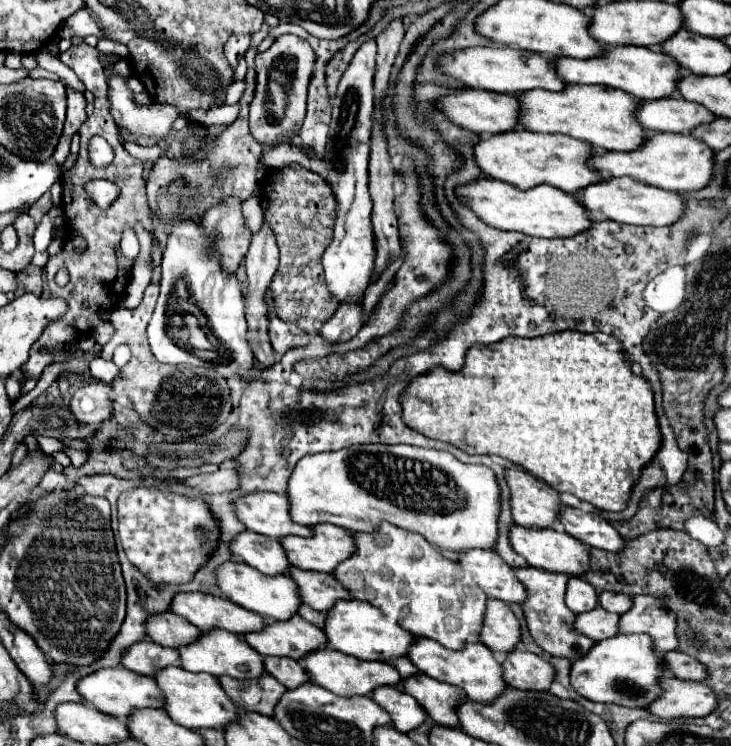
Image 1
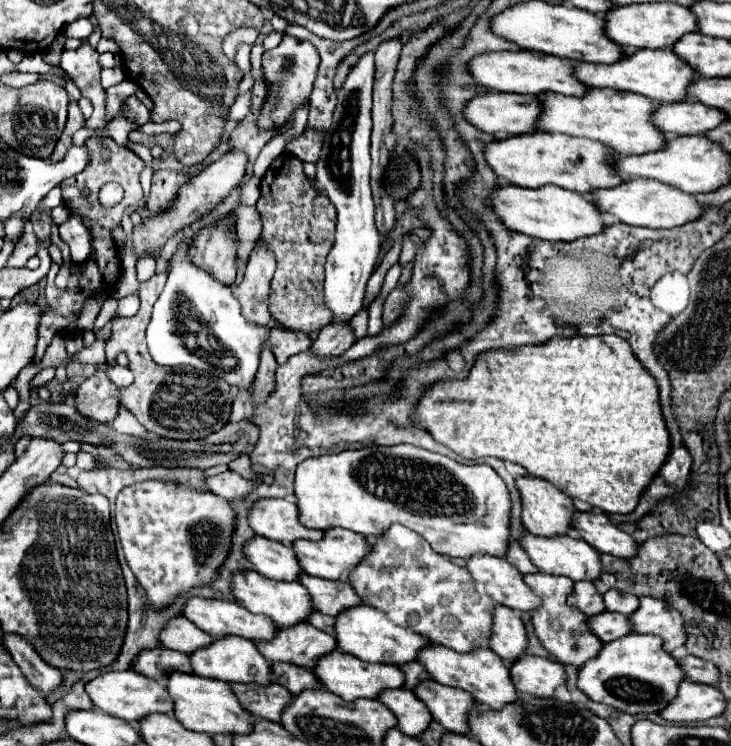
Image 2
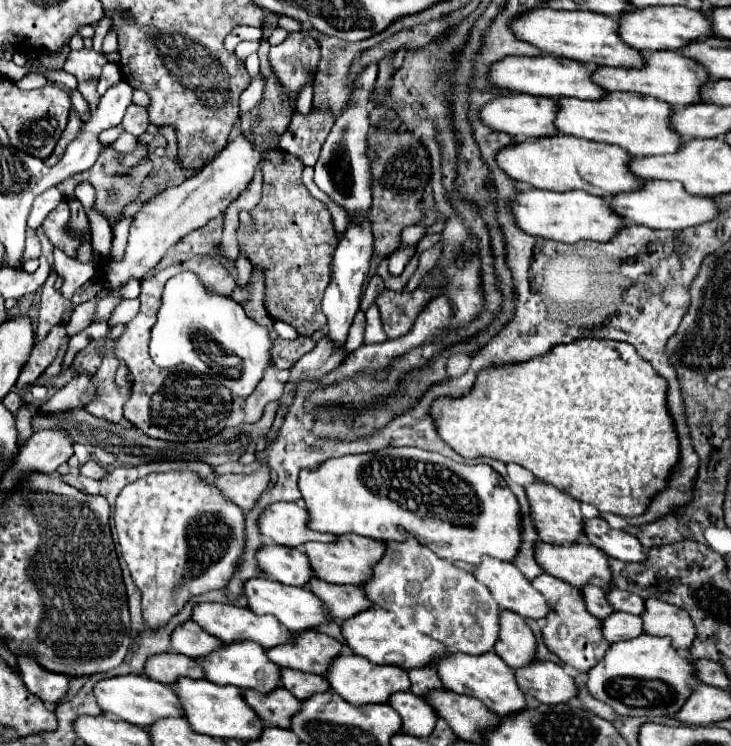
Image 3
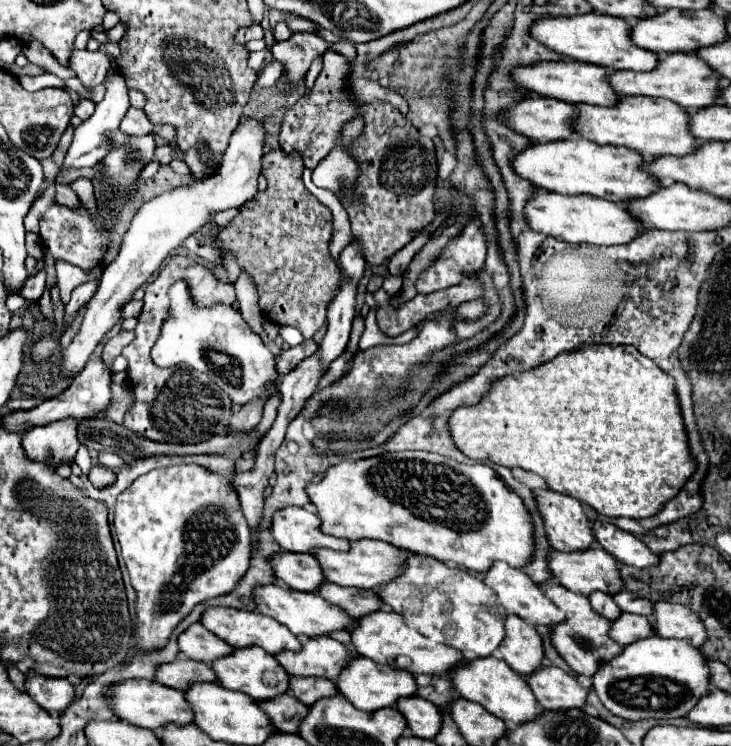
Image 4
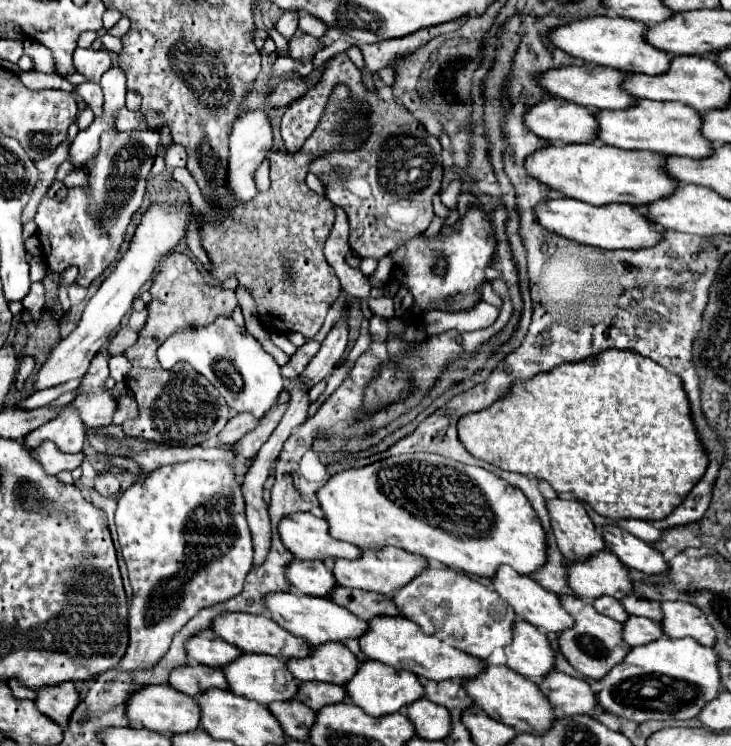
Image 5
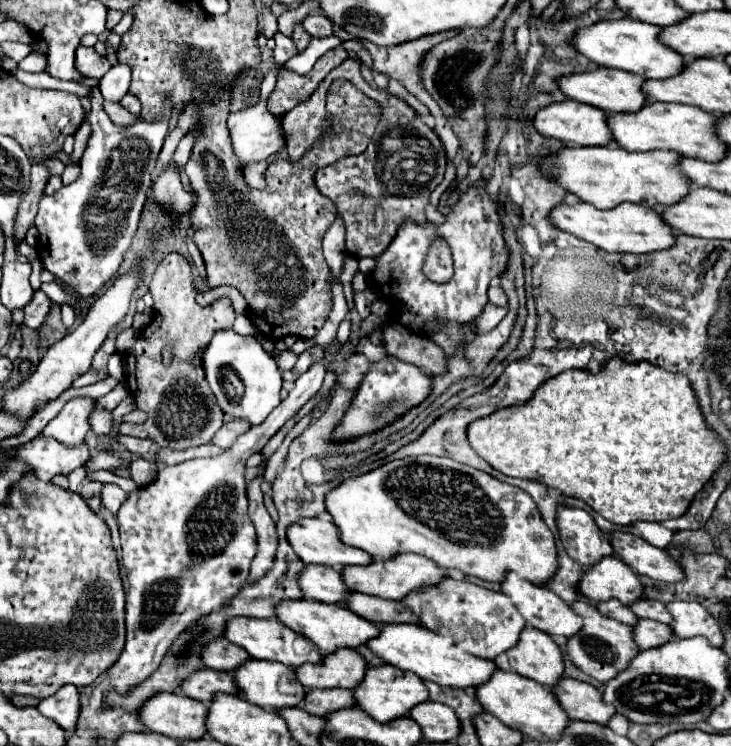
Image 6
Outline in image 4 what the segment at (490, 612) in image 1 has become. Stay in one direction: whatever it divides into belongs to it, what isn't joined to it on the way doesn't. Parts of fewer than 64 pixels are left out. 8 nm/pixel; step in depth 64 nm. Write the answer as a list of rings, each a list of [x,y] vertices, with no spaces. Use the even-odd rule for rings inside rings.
[[[510,614],[504,620],[504,630],[506,636],[498,646],[504,662],[522,676],[540,668],[544,650],[534,624],[528,624],[526,620]]]

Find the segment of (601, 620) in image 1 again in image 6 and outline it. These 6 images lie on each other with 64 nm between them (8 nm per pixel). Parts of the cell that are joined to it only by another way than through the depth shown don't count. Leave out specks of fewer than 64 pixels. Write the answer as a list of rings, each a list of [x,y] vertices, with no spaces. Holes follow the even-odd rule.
[[[638,618],[638,622],[632,626],[632,638],[638,648],[654,648],[660,644],[666,644],[672,640],[672,630],[668,624],[662,622],[652,622],[648,618]]]

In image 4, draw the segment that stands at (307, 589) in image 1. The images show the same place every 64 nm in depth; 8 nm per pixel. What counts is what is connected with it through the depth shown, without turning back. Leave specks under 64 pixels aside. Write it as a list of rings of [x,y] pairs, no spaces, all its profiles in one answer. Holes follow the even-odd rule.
[[[324,582],[318,588],[318,594],[326,602],[330,602],[330,604],[338,606],[340,610],[344,610],[354,620],[382,608],[382,602],[376,596],[376,592],[364,590],[364,588],[344,588],[344,586],[338,586],[338,584]]]

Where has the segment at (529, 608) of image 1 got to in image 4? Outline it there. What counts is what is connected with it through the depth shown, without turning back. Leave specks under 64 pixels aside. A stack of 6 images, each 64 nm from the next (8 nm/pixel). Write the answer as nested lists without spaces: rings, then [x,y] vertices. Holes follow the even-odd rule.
[[[552,578],[538,584],[538,586],[540,586],[540,590],[544,592],[546,598],[550,598],[560,610],[566,612],[566,620],[562,620],[560,624],[554,624],[554,628],[550,630],[550,642],[574,672],[584,674],[584,676],[592,676],[596,672],[598,664],[602,664],[604,660],[610,660],[612,656],[616,656],[616,652],[620,652],[622,646],[608,638],[610,620],[592,612],[586,596],[582,596],[582,594],[578,596],[576,592],[556,584]]]

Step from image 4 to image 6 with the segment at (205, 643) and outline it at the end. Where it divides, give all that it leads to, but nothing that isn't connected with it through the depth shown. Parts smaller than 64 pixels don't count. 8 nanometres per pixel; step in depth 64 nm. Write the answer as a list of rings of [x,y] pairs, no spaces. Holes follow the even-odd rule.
[[[224,636],[218,640],[212,640],[200,648],[200,660],[204,666],[214,670],[230,672],[242,664],[242,660],[248,660],[248,652],[244,648],[228,642]]]

